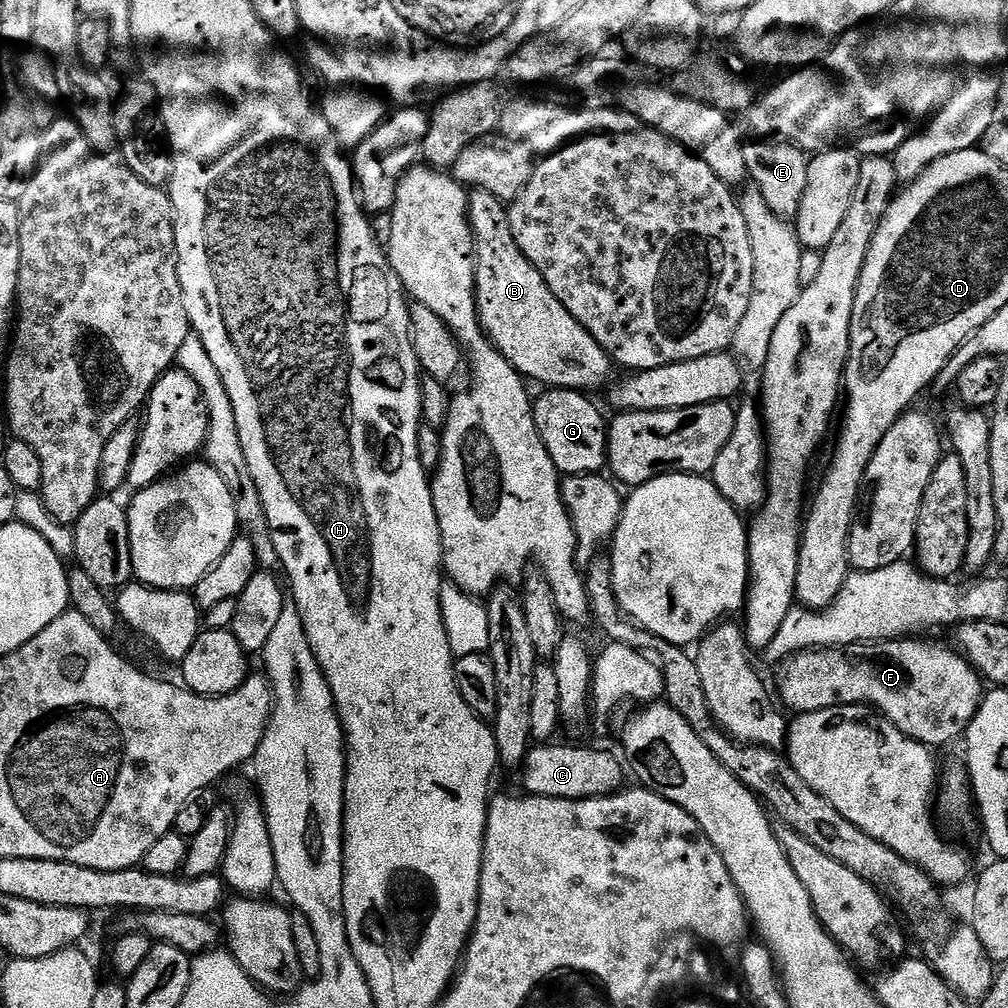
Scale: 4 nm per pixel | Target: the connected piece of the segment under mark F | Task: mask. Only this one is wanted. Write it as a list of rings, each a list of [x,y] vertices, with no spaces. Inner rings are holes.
[[[894,639],[843,650],[811,650],[793,655],[780,672],[779,703],[792,714],[866,703],[902,731],[904,736],[931,748],[948,744],[967,731],[968,723],[976,716],[984,697],[984,684],[979,673],[960,653],[938,646],[923,646],[918,640]]]

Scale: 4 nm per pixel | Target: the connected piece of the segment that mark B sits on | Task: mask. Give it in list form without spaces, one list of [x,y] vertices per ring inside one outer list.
[[[473,191],[468,197],[468,228],[472,231],[472,250],[476,261],[476,313],[484,335],[493,347],[525,381],[537,380],[544,384],[540,386],[545,389],[571,388],[574,392],[584,392],[588,388],[603,389],[613,379],[612,359],[568,313],[566,306],[554,298],[542,274],[526,259],[522,250],[518,250],[518,242],[514,242],[514,234],[510,230],[505,201],[494,198],[494,194]]]

